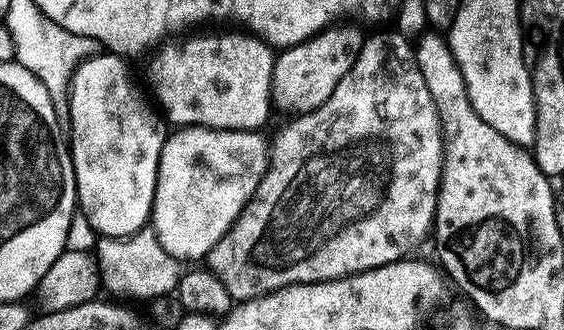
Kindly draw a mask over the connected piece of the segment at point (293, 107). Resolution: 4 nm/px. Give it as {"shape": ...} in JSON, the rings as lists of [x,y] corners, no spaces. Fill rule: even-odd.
{"shape":[[[330,26],[301,44],[286,47],[274,59],[269,98],[276,111],[278,108],[281,112],[293,112],[289,114],[311,114],[331,98],[343,74],[351,70],[363,43],[359,29],[337,27]]]}

